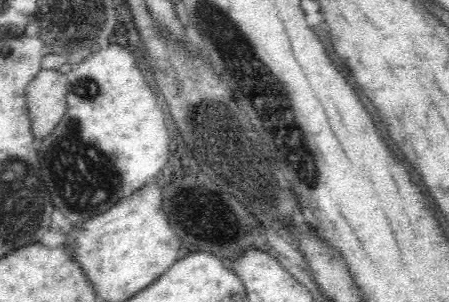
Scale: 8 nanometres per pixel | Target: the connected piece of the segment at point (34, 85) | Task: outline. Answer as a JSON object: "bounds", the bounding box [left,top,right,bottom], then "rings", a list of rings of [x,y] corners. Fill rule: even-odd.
{"bounds":[25,68,68,139],"rings":[[[41,68],[25,87],[33,135],[41,139],[52,133],[66,111],[68,80],[55,68]]]}

